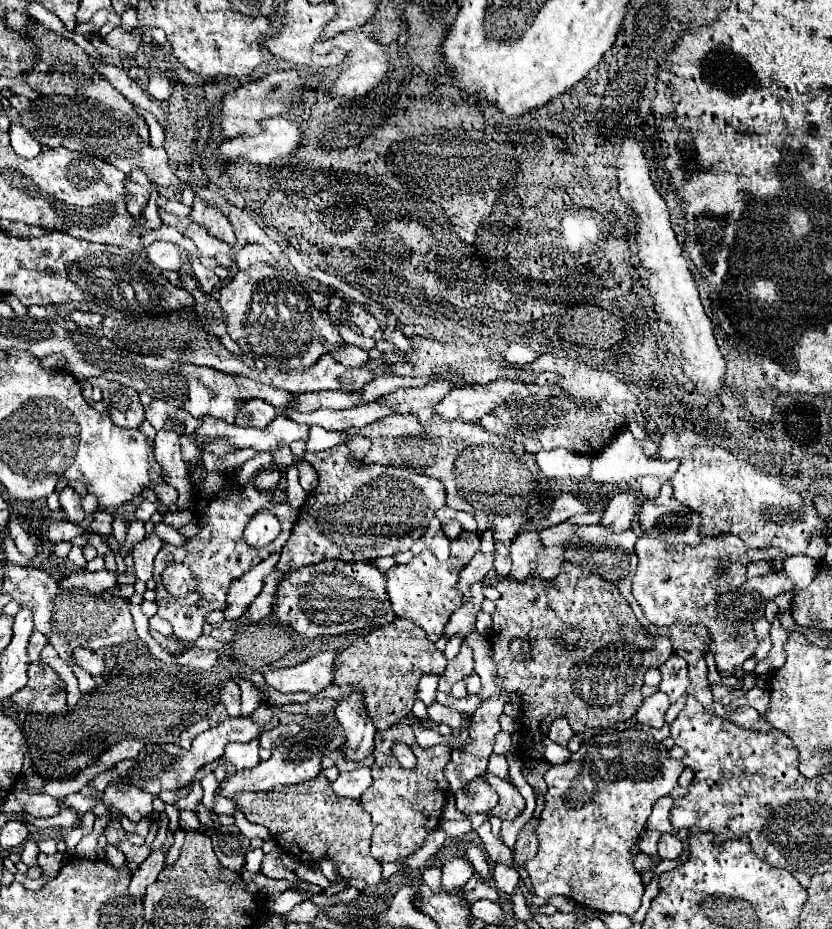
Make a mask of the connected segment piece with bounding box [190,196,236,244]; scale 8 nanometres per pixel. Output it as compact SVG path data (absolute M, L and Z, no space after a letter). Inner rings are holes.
M196 196L190 216L198 224L202 224L212 236L216 236L216 238L220 238L228 244L236 244L232 222L228 220L228 216L216 204L206 204L200 196Z

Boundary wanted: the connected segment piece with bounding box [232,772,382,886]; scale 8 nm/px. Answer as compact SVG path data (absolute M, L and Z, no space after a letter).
M322 772L302 784L276 786L270 792L236 794L232 800L242 808L248 822L266 826L284 852L306 856L310 862L330 858L342 868L344 878L362 878L368 886L382 880L382 866L370 854L371 816L362 810L358 800L336 798L332 782Z

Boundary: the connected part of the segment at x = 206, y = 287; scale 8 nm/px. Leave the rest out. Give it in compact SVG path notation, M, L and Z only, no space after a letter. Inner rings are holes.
M192 256L192 274L194 274L196 280L200 282L202 290L208 292L208 294L210 294L214 286L220 282L220 278L218 278L210 268L206 268L206 266L200 262L200 256Z

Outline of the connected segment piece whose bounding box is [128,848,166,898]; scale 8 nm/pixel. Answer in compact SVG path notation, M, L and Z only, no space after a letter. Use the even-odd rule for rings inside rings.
M158 848L150 852L150 856L140 864L140 870L134 872L128 888L134 898L140 898L146 892L146 886L152 884L154 878L160 874L160 868L164 868L164 862L166 862L166 852L164 848Z

